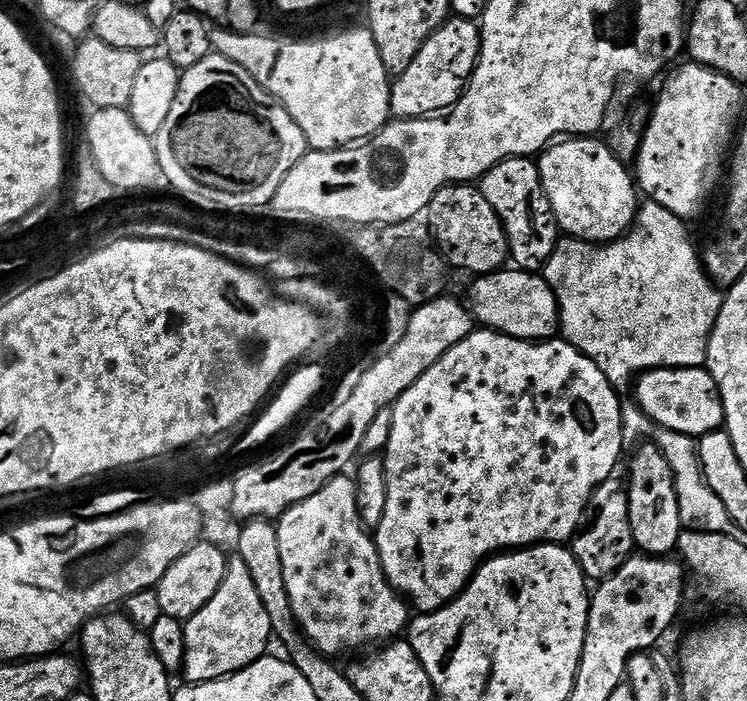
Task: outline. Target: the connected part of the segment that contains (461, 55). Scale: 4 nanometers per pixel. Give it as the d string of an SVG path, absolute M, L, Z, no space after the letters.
M449 18L418 50L401 76L392 86L392 116L396 118L428 118L456 105L471 80L480 60L481 25L475 20Z

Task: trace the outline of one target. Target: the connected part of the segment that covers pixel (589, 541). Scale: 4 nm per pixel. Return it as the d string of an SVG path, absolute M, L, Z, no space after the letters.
M613 478L602 482L602 486L594 490L584 511L582 531L570 544L570 551L576 555L580 569L592 582L599 582L613 576L634 552L630 530L630 502L625 485L621 481L619 484L618 480Z

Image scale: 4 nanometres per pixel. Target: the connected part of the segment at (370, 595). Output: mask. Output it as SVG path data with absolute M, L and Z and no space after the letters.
M344 474L335 476L329 484L322 486L322 490L318 490L318 494L310 494L306 502L298 502L286 510L276 524L278 550L282 550L282 574L286 574L286 594L290 594L296 623L319 652L329 658L337 658L343 652L360 648L363 644L380 646L391 642L410 623L409 601L390 586L382 570L376 541L360 522L355 479L348 477L347 480L346 477Z

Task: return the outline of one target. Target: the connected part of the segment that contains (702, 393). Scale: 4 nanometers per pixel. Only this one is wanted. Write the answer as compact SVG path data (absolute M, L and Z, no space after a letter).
M707 367L698 368L654 368L650 372L645 372L635 381L636 388L635 403L643 408L652 420L653 425L657 429L665 428L671 432L678 434L686 434L693 438L699 438L710 434L711 432L719 432L725 427L724 423L724 403L720 397L718 386L714 382L714 378L708 373Z

